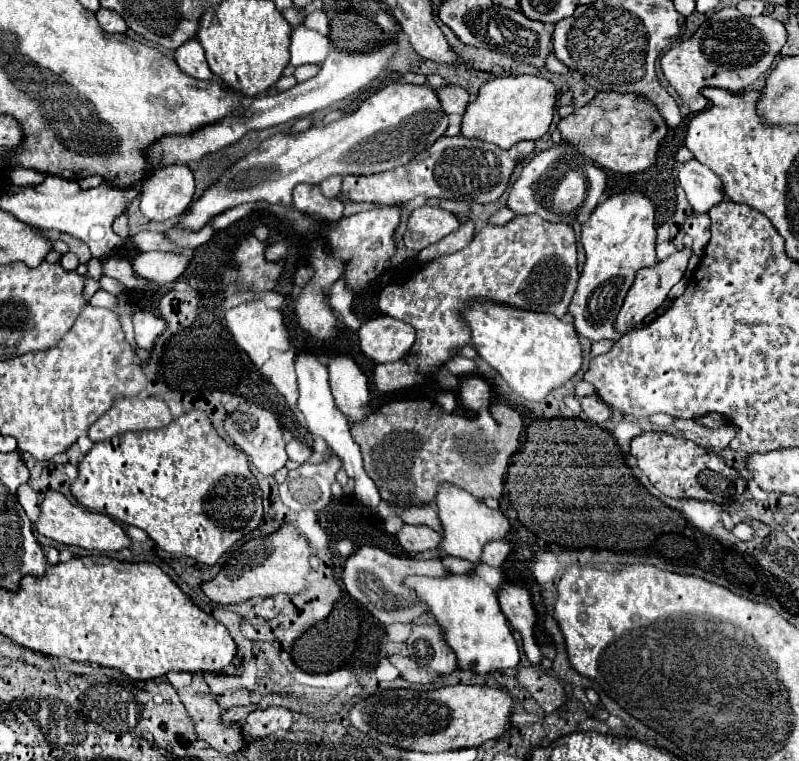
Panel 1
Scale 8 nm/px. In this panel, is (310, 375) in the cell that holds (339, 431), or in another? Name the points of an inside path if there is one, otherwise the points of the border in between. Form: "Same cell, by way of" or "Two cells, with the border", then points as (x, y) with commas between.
Same cell, by way of (326, 403)

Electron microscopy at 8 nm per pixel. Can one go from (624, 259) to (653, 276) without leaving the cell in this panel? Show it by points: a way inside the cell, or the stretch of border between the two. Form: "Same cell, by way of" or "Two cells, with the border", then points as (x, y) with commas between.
Two cells, with the border (622, 334), (620, 331), (617, 331), (614, 324), (623, 306), (625, 297), (635, 282), (636, 274), (643, 267), (653, 266), (658, 260)

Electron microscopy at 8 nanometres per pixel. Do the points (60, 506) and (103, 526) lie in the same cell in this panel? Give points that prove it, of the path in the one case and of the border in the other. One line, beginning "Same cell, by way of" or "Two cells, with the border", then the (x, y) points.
Same cell, by way of (60, 512)

